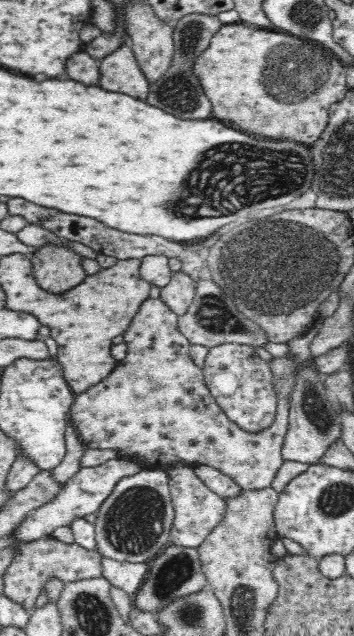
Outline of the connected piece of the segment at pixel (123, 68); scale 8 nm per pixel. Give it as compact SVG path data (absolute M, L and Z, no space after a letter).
M125 41L120 48L98 60L100 80L98 84L110 92L124 92L132 98L146 100L149 82L137 64L130 43Z

